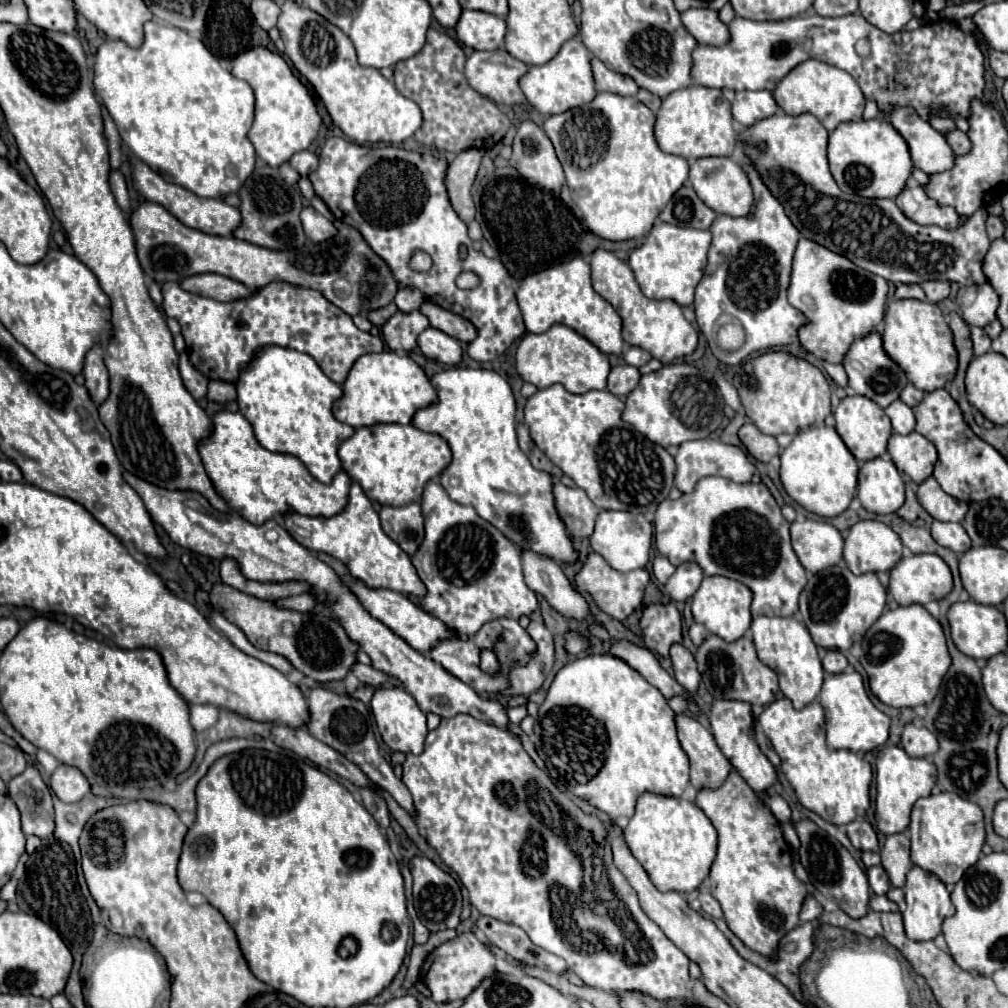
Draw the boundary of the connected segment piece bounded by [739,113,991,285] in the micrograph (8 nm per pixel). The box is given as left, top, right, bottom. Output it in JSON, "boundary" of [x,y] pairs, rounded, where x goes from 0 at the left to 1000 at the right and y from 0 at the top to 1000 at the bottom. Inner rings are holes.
{"boundary":[[[769,112],[737,128],[733,140],[759,186],[777,203],[781,215],[799,237],[838,253],[842,259],[884,281],[979,281],[973,267],[983,243],[977,229],[977,205],[953,225],[938,229],[926,223],[906,221],[892,209],[886,197],[858,197],[836,191],[822,172],[820,130],[813,118],[803,112],[791,116]],[[753,144],[759,144],[759,148],[753,148]]]}

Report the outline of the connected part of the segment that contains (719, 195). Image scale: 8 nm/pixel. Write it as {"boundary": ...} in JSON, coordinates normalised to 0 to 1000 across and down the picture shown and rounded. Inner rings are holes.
{"boundary":[[[695,156],[686,160],[684,180],[691,193],[695,193],[695,199],[701,205],[707,205],[713,213],[723,215],[741,215],[747,203],[747,189],[741,172],[735,164],[731,164],[725,156]]]}

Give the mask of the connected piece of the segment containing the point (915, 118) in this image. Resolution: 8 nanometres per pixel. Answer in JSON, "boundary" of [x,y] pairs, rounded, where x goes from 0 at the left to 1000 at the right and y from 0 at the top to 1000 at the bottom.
{"boundary":[[[886,106],[886,110],[882,110],[882,114],[874,114],[874,118],[880,118],[900,140],[908,166],[916,168],[920,174],[945,166],[947,154],[938,136],[914,118],[906,106]]]}

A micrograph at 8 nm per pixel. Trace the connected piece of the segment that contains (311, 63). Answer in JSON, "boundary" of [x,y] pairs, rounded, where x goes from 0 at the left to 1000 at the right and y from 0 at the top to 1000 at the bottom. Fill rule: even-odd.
{"boundary":[[[291,1],[279,5],[275,23],[283,43],[283,55],[293,68],[311,84],[314,96],[324,106],[330,122],[352,142],[398,142],[418,126],[418,108],[408,98],[400,96],[390,80],[382,78],[374,68],[354,63],[348,39],[313,11]]]}

